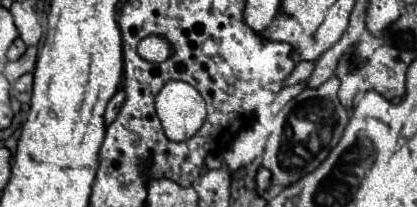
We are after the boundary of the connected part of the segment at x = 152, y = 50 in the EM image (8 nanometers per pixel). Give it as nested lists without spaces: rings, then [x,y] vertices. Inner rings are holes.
[[[146,36],[138,44],[138,54],[150,62],[164,62],[170,54],[170,46],[160,36]]]

